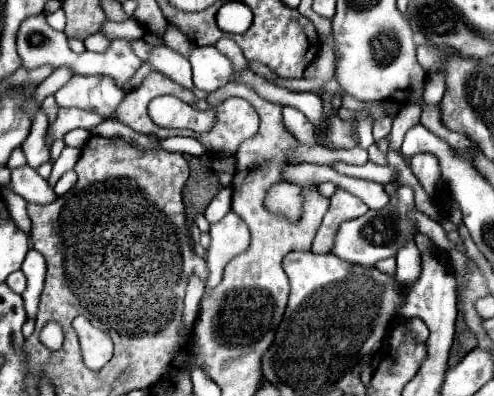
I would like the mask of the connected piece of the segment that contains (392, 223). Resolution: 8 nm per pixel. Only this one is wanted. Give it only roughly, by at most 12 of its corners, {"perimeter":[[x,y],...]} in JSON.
{"perimeter":[[411,186],[343,222],[331,252],[375,266],[419,232]]}

